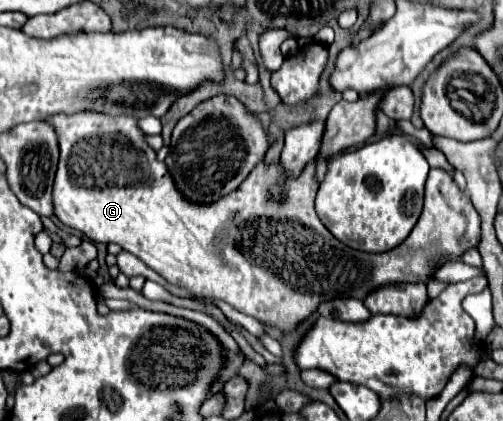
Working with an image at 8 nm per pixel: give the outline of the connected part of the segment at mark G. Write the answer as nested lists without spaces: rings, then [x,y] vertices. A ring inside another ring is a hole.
[[[80,111],[76,115],[56,115],[46,121],[56,127],[60,143],[52,203],[54,215],[66,227],[80,231],[92,243],[118,243],[160,273],[168,283],[184,287],[200,297],[222,299],[258,321],[276,325],[280,331],[296,329],[296,325],[316,311],[322,301],[338,297],[364,299],[368,291],[386,283],[428,281],[428,273],[434,271],[430,261],[436,255],[448,255],[452,261],[458,261],[468,247],[480,241],[480,217],[470,197],[456,187],[451,173],[439,168],[429,171],[424,185],[424,209],[406,241],[388,253],[372,255],[344,247],[344,243],[320,223],[314,211],[314,197],[318,191],[314,161],[298,179],[286,181],[288,193],[282,203],[272,203],[268,199],[268,187],[280,177],[280,163],[268,167],[262,161],[236,191],[226,195],[226,199],[212,205],[194,205],[176,191],[166,165],[160,163],[154,149],[148,147],[134,117],[106,117],[94,111]]]

